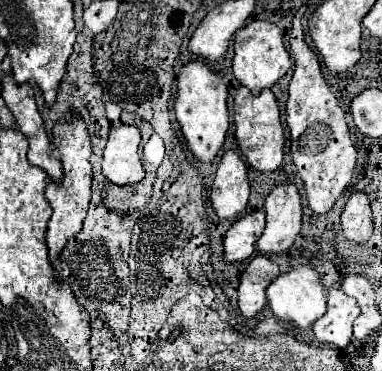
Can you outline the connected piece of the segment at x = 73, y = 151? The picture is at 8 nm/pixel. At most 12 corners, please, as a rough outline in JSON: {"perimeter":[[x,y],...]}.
{"perimeter":[[80,116],[54,126],[64,166],[50,180],[50,260],[82,230],[90,204],[92,144]]}

